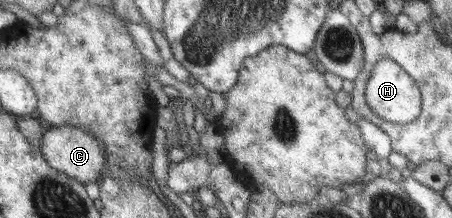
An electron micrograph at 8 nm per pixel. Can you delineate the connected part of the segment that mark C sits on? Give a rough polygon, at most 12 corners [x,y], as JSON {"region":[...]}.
{"region":[[51,127],[45,160],[81,184],[99,182],[103,145],[83,128]]}

